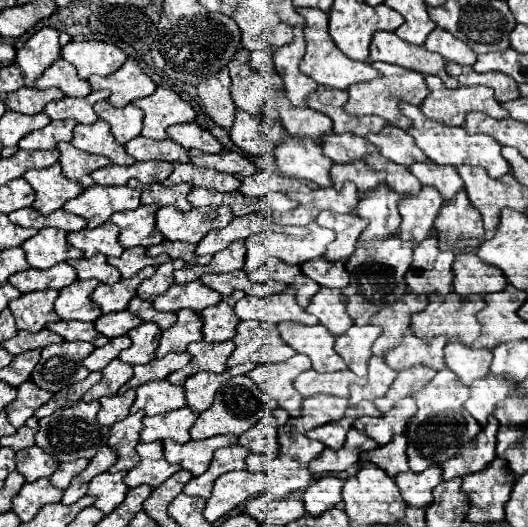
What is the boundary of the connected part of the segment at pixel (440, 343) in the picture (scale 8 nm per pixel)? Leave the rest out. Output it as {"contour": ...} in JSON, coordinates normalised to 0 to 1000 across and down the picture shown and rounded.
{"contour":[[[769,626],[761,653],[735,664],[727,683],[735,694],[742,694],[746,702],[765,702],[777,694],[814,694],[822,702],[841,702],[845,687],[841,687],[841,641],[822,641],[814,649],[803,649],[799,641],[788,641],[777,626]]]}

